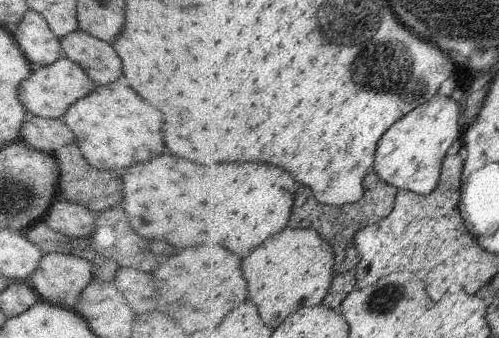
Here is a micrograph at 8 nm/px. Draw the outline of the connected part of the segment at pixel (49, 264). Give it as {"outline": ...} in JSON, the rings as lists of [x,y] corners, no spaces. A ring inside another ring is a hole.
{"outline":[[[50,252],[43,254],[36,271],[28,279],[28,284],[39,295],[39,299],[51,304],[74,310],[80,294],[93,279],[93,265],[86,259],[72,254]]]}

